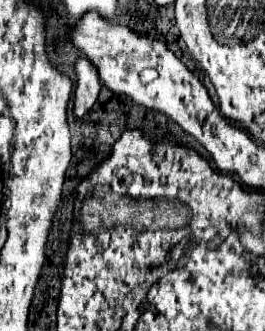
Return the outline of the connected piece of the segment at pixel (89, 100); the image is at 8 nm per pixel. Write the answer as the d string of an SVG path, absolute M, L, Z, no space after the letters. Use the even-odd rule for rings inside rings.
M76 59L74 63L76 73L76 89L74 89L74 117L82 119L84 113L96 103L100 81L94 65L86 63L86 59Z

